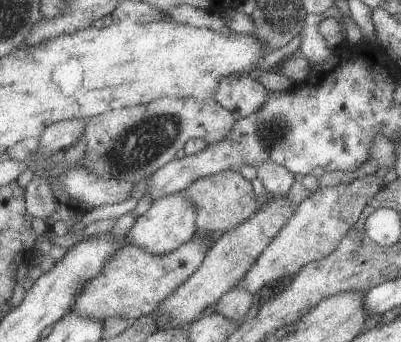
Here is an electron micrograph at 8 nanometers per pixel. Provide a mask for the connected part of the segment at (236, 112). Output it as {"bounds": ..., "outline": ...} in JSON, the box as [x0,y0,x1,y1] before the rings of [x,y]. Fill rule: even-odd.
{"bounds":[212,73,269,120],"outline":[[[233,73],[220,80],[212,97],[239,120],[258,111],[269,93],[251,73]]]}

